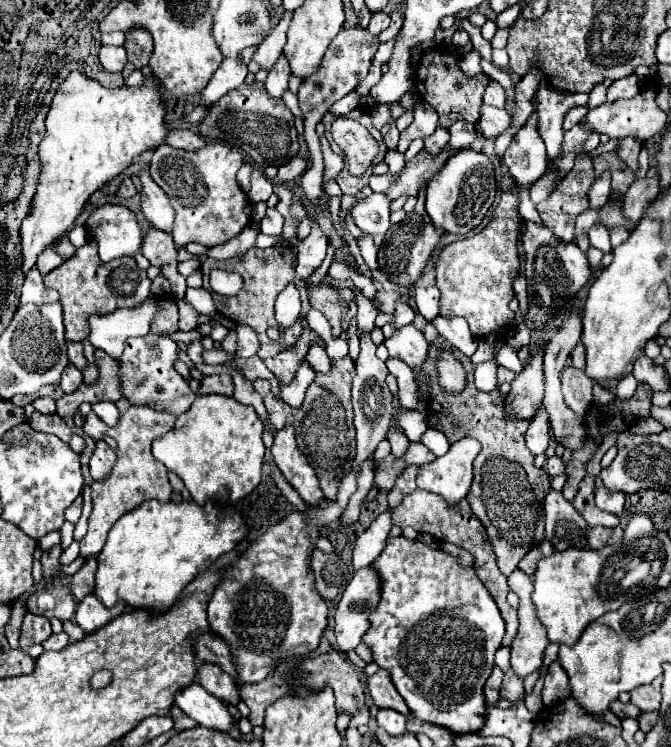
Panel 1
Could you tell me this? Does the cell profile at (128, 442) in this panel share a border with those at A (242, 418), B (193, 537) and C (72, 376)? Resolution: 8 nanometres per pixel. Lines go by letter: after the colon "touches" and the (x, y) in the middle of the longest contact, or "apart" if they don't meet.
A: touches (158, 438)
B: touches (128, 512)
C: apart

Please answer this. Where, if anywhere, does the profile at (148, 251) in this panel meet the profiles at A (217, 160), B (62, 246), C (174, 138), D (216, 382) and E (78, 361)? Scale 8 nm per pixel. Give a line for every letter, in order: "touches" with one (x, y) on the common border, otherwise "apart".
A: touches (173, 241)
B: apart
C: apart
D: apart
E: apart

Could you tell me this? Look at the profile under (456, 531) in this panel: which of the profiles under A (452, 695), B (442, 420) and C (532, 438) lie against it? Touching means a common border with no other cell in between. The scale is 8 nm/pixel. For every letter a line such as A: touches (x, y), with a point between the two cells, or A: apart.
A: touches (492, 599)
B: touches (486, 536)
C: apart

